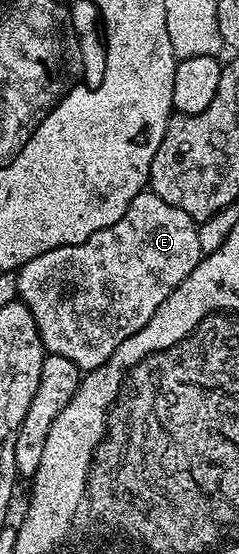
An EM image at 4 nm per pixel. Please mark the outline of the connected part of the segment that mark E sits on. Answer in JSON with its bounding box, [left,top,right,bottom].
[17,192,202,372]

